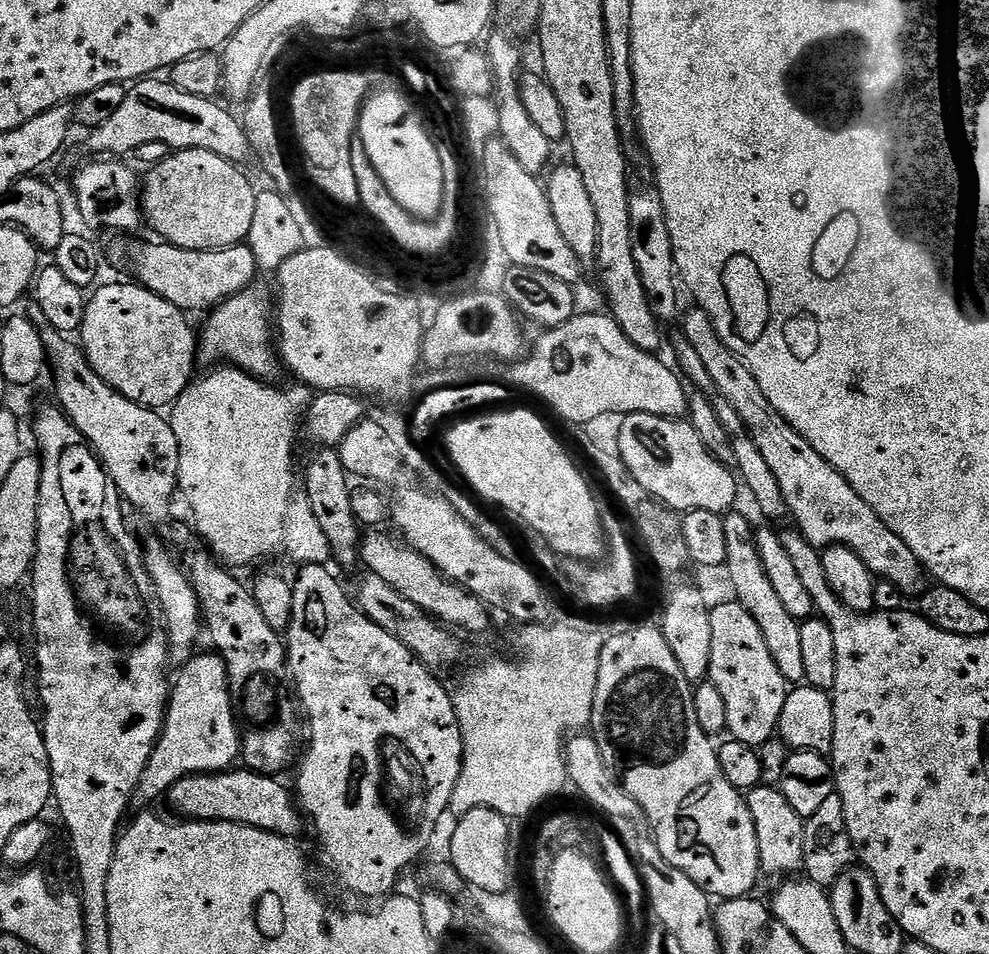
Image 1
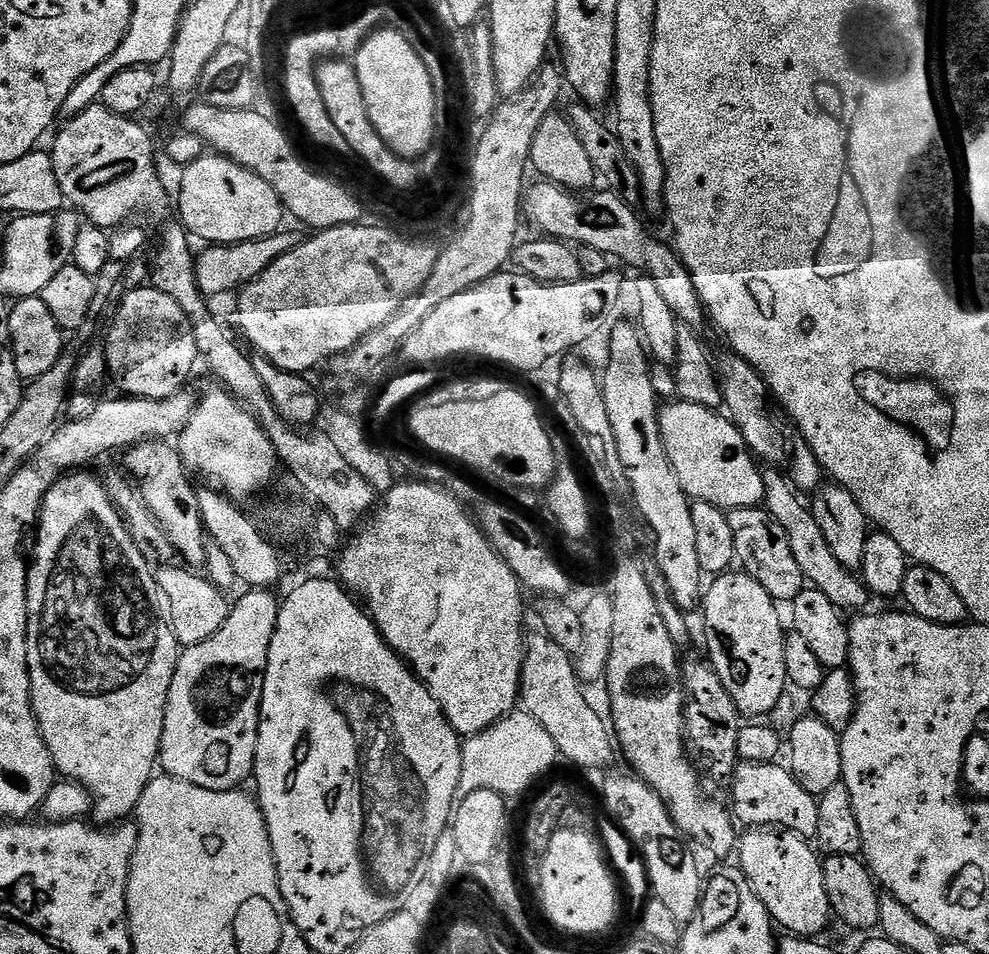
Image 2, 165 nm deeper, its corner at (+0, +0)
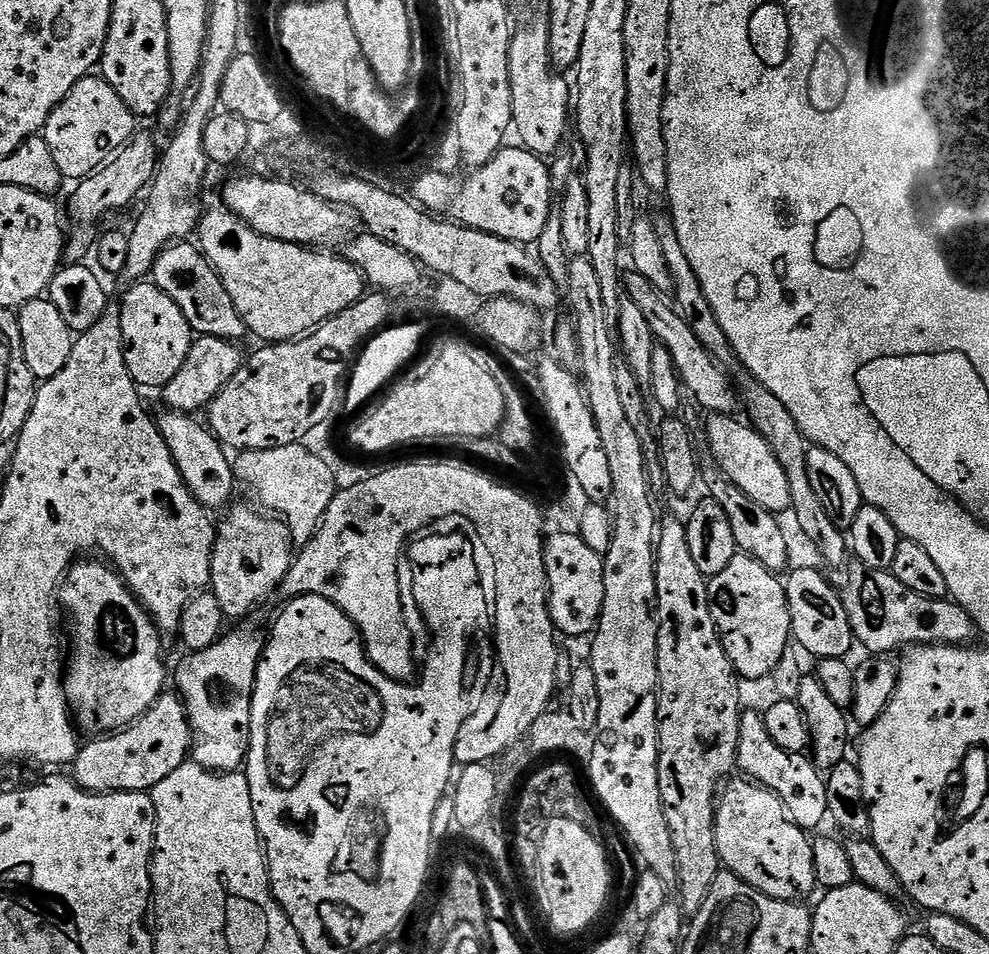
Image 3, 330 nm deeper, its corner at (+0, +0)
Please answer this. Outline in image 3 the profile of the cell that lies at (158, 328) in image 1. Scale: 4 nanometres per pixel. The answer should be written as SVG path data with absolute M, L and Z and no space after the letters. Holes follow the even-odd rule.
M136 282L124 296L124 305L118 308L120 321L122 322L122 334L124 335L124 357L130 374L136 380L141 389L156 388L162 390L182 370L182 362L186 362L186 354L190 354L190 346L194 339L194 333L186 322L186 314L178 310L174 298L167 296L163 290L157 288L151 282Z

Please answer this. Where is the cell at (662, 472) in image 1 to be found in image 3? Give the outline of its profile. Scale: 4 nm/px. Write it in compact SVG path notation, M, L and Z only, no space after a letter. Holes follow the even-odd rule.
M714 414L708 419L706 436L711 452L716 455L716 464L723 475L734 482L740 490L750 494L758 506L777 514L787 513L792 506L790 498L790 478L786 478L786 470L782 470L782 462L774 458L774 450L758 434L751 424L743 419L735 420L732 414Z

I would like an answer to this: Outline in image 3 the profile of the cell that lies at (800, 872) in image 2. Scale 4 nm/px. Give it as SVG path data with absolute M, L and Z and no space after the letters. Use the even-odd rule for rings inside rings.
M747 778L739 779L733 779L718 796L716 845L721 865L770 898L803 901L818 888L809 833L788 817L784 803L773 792Z

